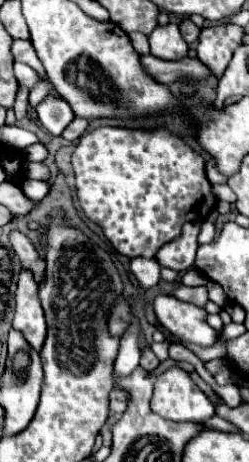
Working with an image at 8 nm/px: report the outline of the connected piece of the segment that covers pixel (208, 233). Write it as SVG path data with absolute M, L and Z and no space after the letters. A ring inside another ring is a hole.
M204 221L202 229L200 229L200 235L198 235L198 243L200 243L200 245L212 243L212 241L214 241L214 235L216 235L214 223L212 223L212 221Z

